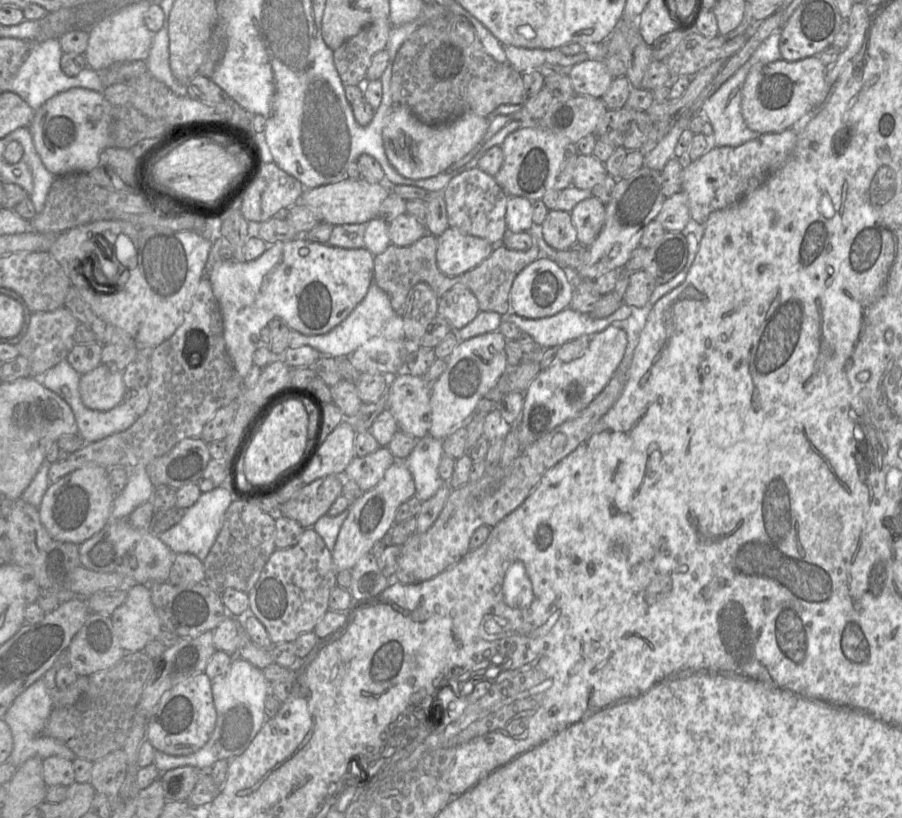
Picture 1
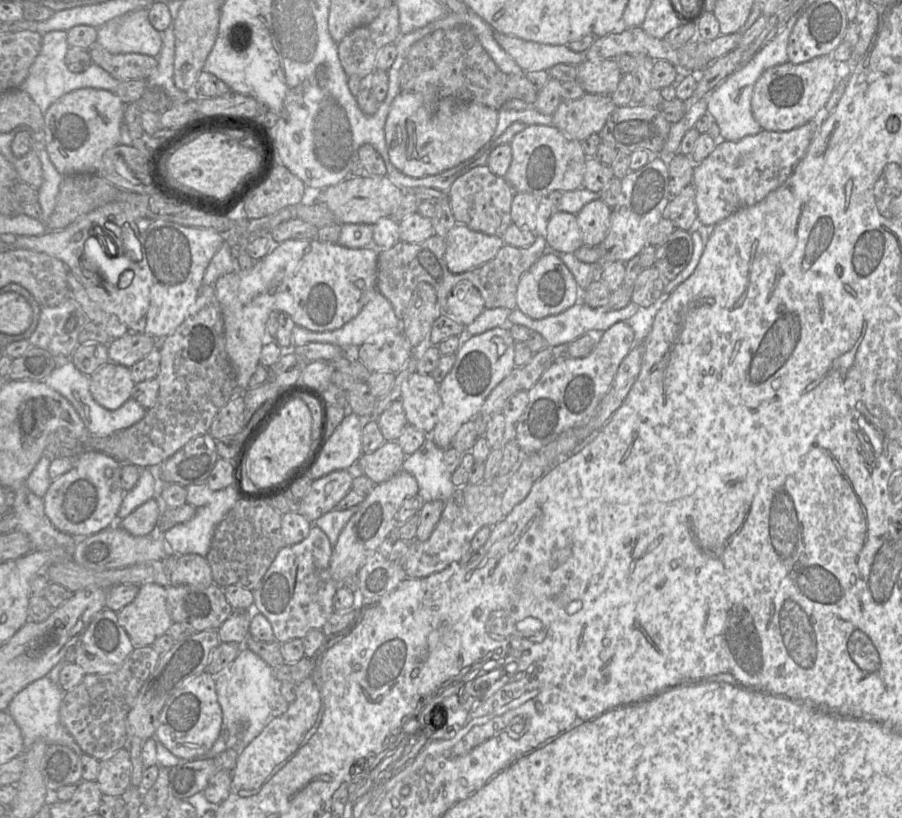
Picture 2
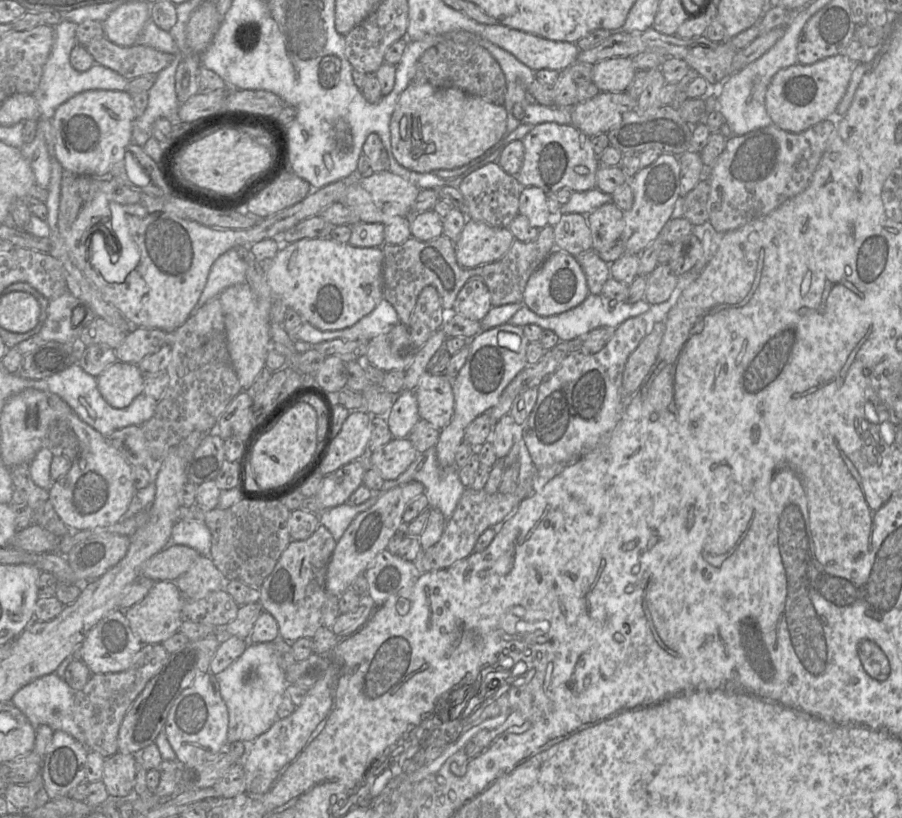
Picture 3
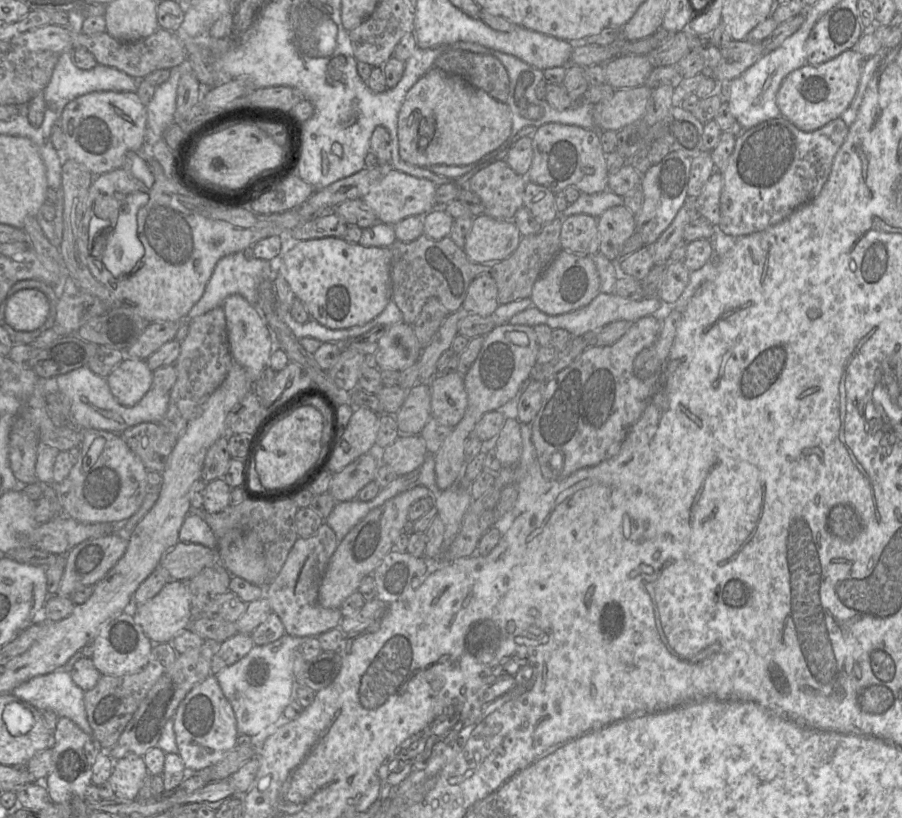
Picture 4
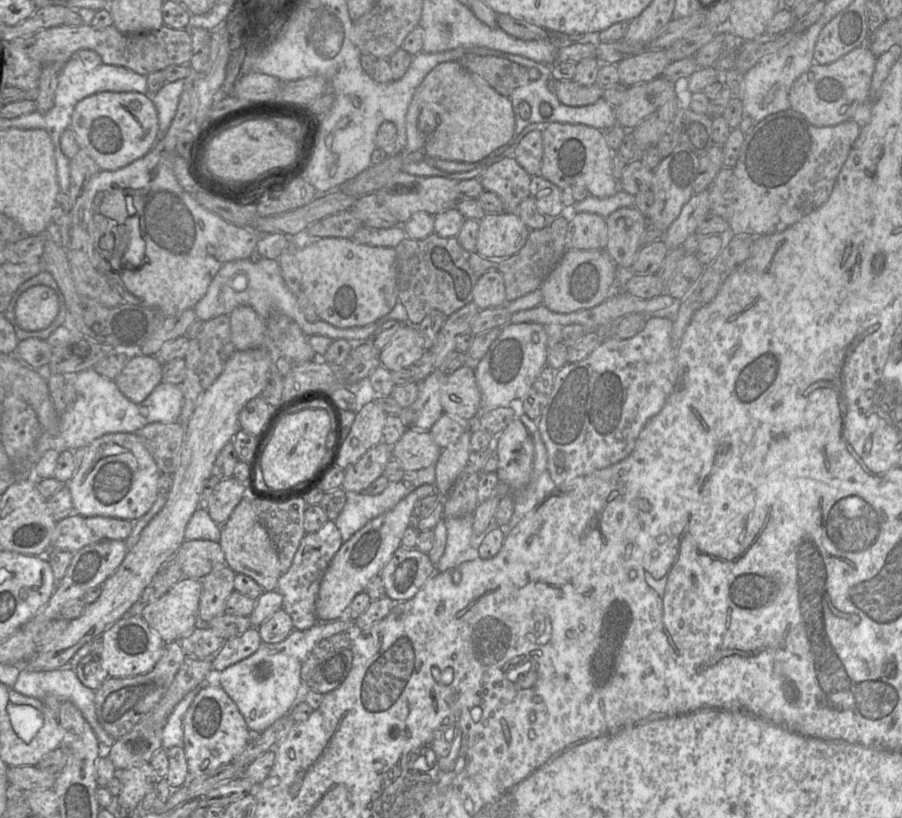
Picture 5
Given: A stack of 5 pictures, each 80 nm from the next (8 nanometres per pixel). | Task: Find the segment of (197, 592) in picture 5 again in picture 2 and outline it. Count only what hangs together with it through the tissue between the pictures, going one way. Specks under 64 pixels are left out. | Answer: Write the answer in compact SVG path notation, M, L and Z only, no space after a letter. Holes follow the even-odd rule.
M156 583L139 586L135 599L116 615L134 649L151 646L174 623L166 607L166 589Z

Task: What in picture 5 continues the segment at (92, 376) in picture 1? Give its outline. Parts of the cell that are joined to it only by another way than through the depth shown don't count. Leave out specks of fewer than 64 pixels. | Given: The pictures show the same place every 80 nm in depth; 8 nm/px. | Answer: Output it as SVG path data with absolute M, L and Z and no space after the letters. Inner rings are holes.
M132 352L129 361L114 381L127 399L138 404L162 382L162 367L156 356Z

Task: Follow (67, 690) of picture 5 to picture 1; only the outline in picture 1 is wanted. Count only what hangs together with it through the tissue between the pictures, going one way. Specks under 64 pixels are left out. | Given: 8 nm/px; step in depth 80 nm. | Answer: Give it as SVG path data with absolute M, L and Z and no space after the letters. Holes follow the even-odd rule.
M42 678L32 683L13 700L2 718L9 726L13 738L13 750L7 760L8 763L18 768L32 757L45 759L50 756L59 756L70 761L77 758L68 747L43 735L46 722L54 708L51 692Z

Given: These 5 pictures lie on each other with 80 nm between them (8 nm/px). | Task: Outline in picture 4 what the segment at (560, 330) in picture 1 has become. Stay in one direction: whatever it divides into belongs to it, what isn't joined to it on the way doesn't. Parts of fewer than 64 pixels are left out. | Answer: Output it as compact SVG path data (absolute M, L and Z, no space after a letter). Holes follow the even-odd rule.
M599 293L588 305L572 312L559 315L548 315L538 308L531 306L517 314L510 320L512 325L528 325L531 327L539 324L544 324L552 329L562 328L567 330L572 337L581 337L592 331L597 331L600 328L620 320L635 322L636 320L651 315L661 306L660 299L654 295L640 300L631 300L623 298L613 293Z

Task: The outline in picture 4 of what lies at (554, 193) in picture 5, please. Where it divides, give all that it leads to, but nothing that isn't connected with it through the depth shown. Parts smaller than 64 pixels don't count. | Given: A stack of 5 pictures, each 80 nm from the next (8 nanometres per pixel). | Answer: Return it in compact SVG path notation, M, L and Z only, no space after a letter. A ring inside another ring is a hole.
M527 182L524 195L523 206L531 211L533 216L542 224L549 224L560 215L554 203L555 194L548 188Z

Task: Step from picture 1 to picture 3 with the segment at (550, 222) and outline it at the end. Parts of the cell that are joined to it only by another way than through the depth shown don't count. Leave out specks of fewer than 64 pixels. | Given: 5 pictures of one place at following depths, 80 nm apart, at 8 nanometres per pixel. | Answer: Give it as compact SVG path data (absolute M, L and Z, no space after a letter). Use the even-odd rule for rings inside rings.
M562 214L553 230L556 250L572 256L593 250L591 231L584 215Z

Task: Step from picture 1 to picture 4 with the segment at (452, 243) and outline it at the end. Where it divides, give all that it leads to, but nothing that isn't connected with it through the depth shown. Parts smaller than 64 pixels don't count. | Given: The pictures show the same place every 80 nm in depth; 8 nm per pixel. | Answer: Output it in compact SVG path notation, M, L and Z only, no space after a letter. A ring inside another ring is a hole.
M479 215L473 218L463 251L476 263L504 260L516 250L521 238L512 220L497 220L488 215Z

